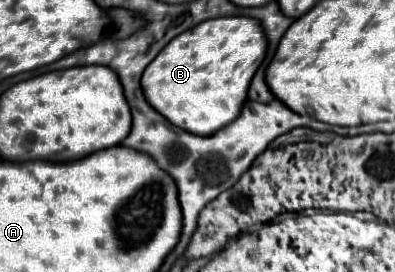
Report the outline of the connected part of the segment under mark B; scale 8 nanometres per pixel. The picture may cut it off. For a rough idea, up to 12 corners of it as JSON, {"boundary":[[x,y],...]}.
{"boundary":[[249,17],[207,19],[147,65],[147,103],[213,135],[265,59]]}

